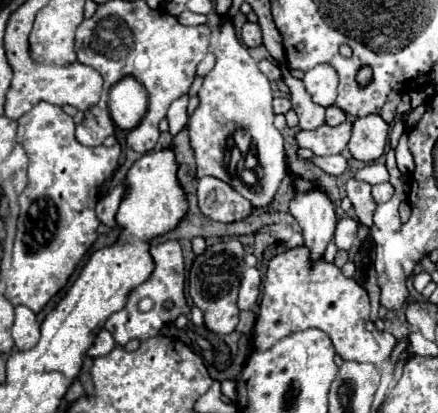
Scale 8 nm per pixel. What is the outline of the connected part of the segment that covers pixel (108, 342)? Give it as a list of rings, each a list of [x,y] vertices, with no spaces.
[[[100,330],[98,336],[96,336],[96,340],[94,340],[94,344],[92,344],[92,348],[88,350],[88,356],[92,356],[92,358],[106,356],[114,346],[116,346],[116,342],[114,342],[112,334],[108,330]]]

